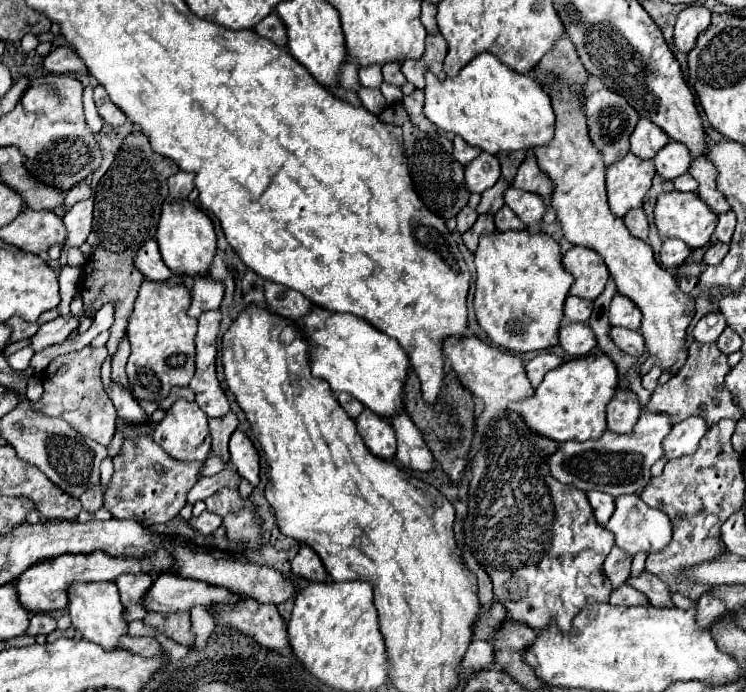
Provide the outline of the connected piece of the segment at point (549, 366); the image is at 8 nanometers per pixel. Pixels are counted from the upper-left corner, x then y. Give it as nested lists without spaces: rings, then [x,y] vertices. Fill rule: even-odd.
[[[540,353],[538,357],[534,357],[528,365],[526,365],[526,373],[528,373],[528,379],[532,383],[532,387],[538,387],[540,381],[544,379],[544,375],[548,371],[552,371],[554,367],[558,367],[562,363],[560,357],[556,357],[554,353]]]

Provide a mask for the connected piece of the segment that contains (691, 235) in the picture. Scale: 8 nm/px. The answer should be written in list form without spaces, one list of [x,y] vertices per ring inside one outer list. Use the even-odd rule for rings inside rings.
[[[670,191],[670,193],[662,193],[656,199],[656,209],[654,209],[654,223],[658,227],[660,239],[682,239],[690,249],[698,249],[704,247],[716,227],[716,213],[710,211],[710,207],[706,207],[706,203],[702,203],[702,199],[696,193],[678,193],[678,191]]]

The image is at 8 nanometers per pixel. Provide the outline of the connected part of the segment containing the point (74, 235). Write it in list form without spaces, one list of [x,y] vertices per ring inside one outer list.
[[[86,199],[76,203],[70,211],[64,215],[64,225],[68,229],[68,241],[62,248],[59,258],[59,267],[63,268],[67,264],[67,250],[69,247],[80,247],[92,227],[92,203],[94,199]]]

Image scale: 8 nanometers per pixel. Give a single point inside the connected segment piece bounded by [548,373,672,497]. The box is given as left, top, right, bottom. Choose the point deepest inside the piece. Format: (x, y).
(617, 464)

